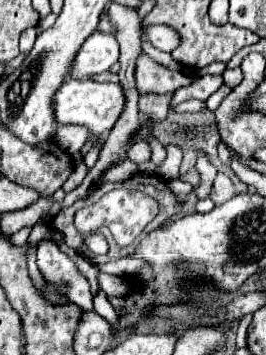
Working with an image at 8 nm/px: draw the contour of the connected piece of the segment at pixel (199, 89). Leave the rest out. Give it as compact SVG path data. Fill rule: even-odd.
M205 75L201 79L197 79L195 83L191 83L189 87L181 87L173 93L173 99L169 103L169 107L173 109L175 105L179 105L181 101L187 101L187 99L201 99L201 101L207 101L207 97L211 93L215 93L219 87L223 85L223 77L221 75Z

